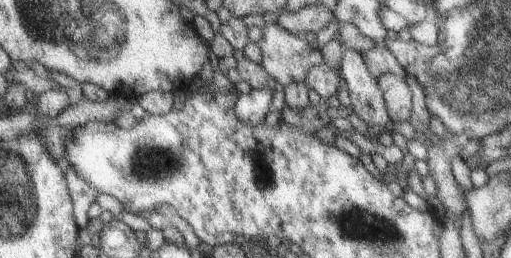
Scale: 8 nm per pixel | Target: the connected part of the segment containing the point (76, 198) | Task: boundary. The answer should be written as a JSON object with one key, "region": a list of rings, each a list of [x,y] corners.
{"region":[[[68,165],[64,177],[71,200],[75,225],[80,230],[86,226],[89,220],[87,217],[87,208],[94,203],[94,199],[98,196],[98,193],[75,175],[75,171],[71,169],[71,165]]]}

